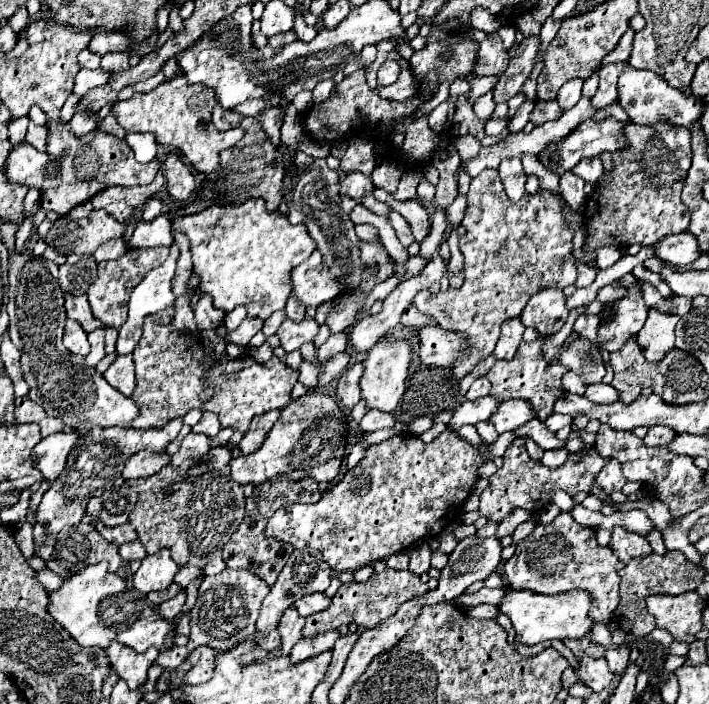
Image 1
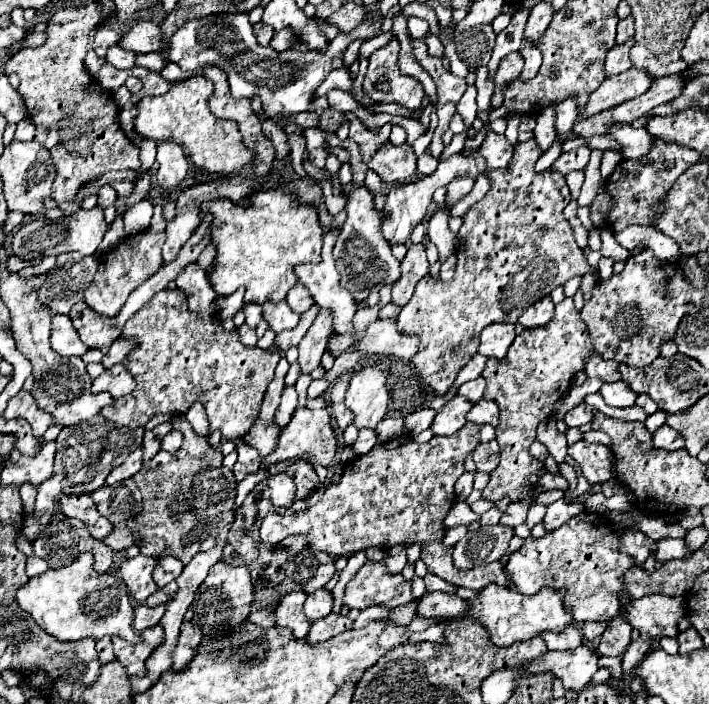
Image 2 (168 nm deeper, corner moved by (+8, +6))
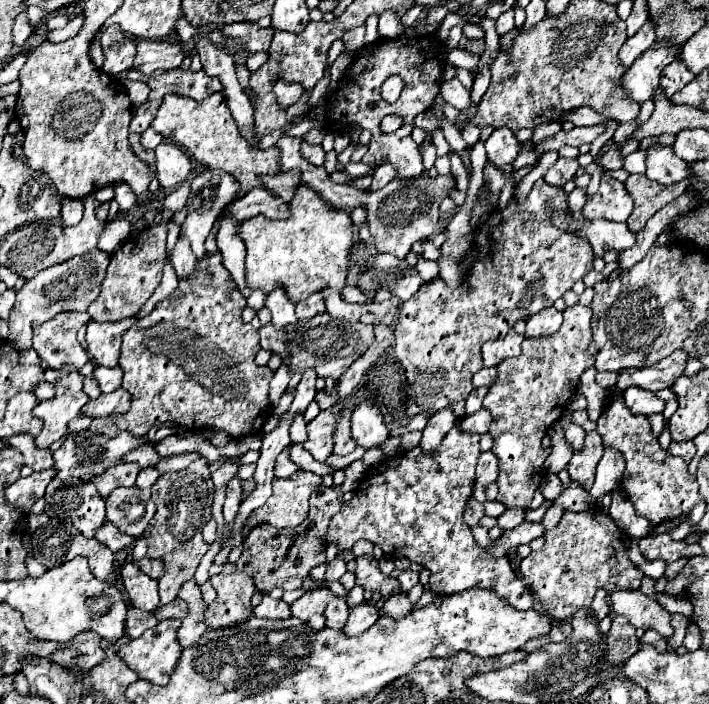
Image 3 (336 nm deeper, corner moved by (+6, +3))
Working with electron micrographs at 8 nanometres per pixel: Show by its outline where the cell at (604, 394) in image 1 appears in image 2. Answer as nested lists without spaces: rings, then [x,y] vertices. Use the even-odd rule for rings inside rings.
[[[622,380],[604,384],[600,388],[600,396],[606,400],[606,404],[616,408],[630,408],[636,404],[636,398],[638,398],[638,394],[628,384],[622,384]]]

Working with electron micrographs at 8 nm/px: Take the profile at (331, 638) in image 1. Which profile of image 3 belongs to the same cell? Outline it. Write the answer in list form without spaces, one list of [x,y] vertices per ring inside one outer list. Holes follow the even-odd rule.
[[[364,603],[364,605],[358,605],[358,607],[350,609],[348,621],[346,621],[346,625],[344,625],[342,631],[344,631],[344,635],[354,637],[354,635],[364,633],[376,621],[378,621],[378,609],[372,607],[372,605],[368,605],[368,603]]]

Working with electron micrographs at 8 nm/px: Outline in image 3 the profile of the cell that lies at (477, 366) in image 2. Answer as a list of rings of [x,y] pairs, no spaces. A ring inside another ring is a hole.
[[[482,367],[474,377],[472,377],[472,383],[474,387],[482,387],[482,385],[490,385],[492,379],[496,377],[496,367]]]

